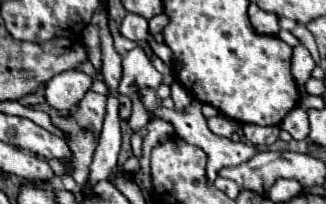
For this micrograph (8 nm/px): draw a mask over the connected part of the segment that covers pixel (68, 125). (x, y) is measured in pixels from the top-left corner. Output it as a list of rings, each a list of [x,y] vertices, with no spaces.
[[[89,90],[77,104],[71,118],[57,118],[53,122],[67,132],[67,144],[73,150],[73,180],[85,188],[89,182],[89,164],[99,144],[103,120],[105,120],[107,98]]]

